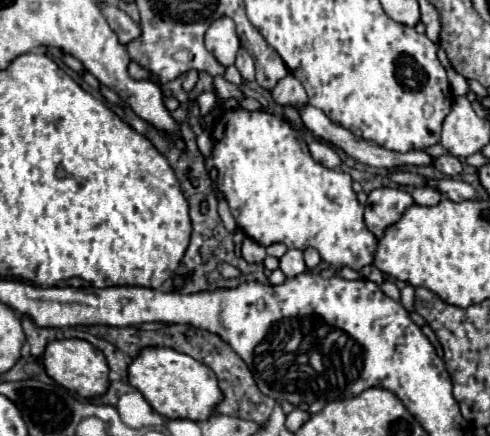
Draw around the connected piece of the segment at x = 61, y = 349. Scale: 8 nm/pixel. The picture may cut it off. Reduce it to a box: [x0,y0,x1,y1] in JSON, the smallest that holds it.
[44,338,110,398]

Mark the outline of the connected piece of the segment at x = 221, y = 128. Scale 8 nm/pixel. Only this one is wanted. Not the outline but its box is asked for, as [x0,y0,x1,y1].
[206,108,378,270]

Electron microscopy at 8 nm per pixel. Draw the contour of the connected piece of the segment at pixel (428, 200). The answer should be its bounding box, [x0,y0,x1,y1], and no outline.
[412,186,442,206]

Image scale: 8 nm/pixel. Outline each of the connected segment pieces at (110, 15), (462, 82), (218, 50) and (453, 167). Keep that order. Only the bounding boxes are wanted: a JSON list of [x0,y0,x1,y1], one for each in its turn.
[[98,2,142,46],[448,70,470,96],[206,16,240,66],[434,154,462,176]]

